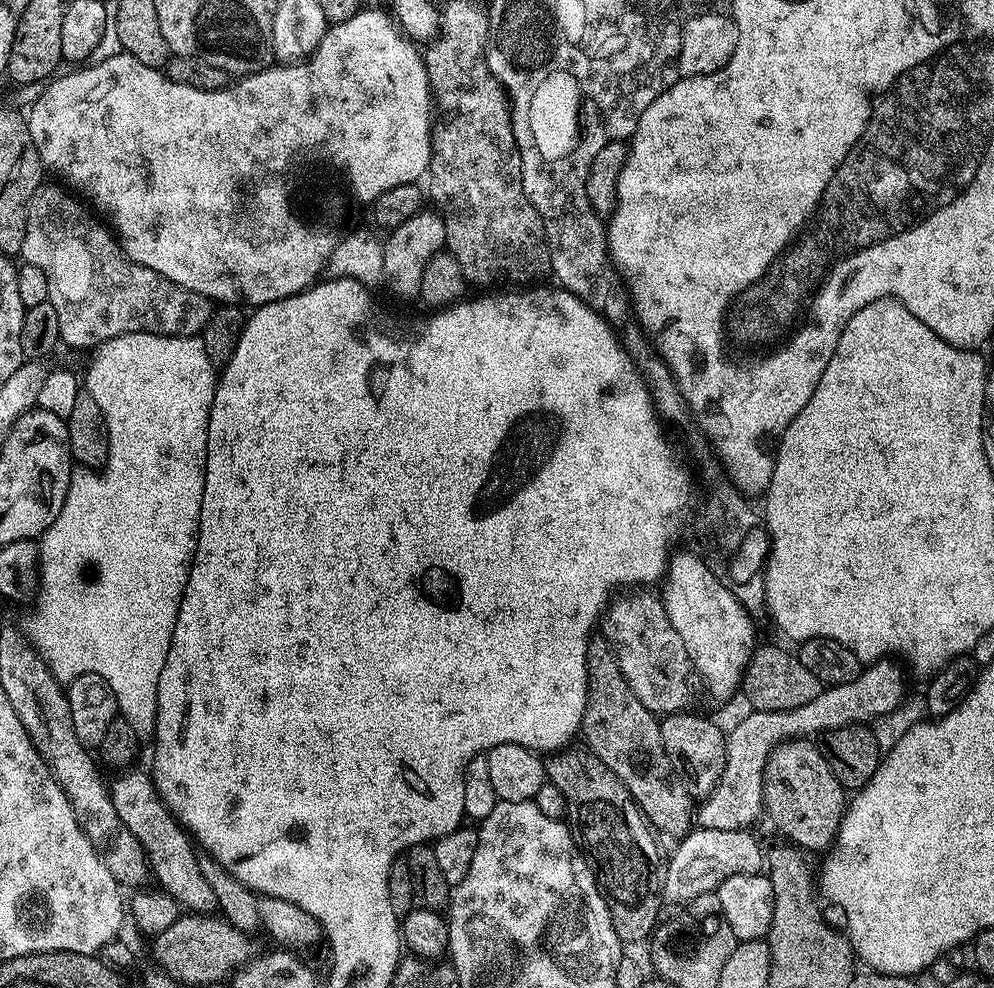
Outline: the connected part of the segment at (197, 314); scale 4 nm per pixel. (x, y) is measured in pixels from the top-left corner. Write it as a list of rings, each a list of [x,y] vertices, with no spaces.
[[[41,183],[40,188],[34,190],[34,194],[30,198],[28,217],[26,218],[26,238],[22,238],[22,250],[19,255],[22,257],[23,263],[38,266],[38,270],[42,270],[42,274],[46,274],[48,303],[52,304],[54,310],[58,313],[58,330],[60,331],[60,339],[65,345],[68,343],[72,348],[88,348],[87,350],[92,350],[99,345],[105,344],[110,338],[130,334],[131,332],[153,332],[159,336],[194,336],[203,333],[206,322],[212,317],[214,311],[213,301],[209,300],[207,296],[191,292],[166,278],[162,278],[158,273],[146,266],[135,264],[125,254],[123,248],[120,247],[119,239],[71,191],[65,190],[63,187],[60,187],[61,189],[55,188],[54,185],[48,183]]]

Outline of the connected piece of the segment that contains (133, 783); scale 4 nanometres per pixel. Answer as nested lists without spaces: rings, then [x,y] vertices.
[[[121,771],[118,775],[120,777],[110,784],[110,795],[118,818],[140,844],[151,875],[156,875],[155,883],[180,901],[188,912],[211,913],[216,908],[214,890],[210,890],[210,884],[198,870],[198,854],[192,850],[193,843],[189,835],[181,828],[177,817],[169,811],[168,805],[161,800],[151,775],[147,771],[132,771]]]

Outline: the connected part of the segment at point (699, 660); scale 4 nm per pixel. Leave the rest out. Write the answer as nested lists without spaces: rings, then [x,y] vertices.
[[[684,554],[671,561],[662,599],[664,609],[688,651],[691,667],[700,671],[716,696],[728,696],[741,687],[744,667],[758,647],[750,614],[710,570],[684,564]]]

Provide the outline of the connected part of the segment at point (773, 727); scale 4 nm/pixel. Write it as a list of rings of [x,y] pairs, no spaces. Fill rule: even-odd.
[[[885,658],[869,663],[861,671],[860,676],[854,682],[845,684],[834,684],[825,687],[806,706],[798,706],[794,710],[782,710],[781,712],[757,712],[749,711],[749,716],[744,716],[736,725],[733,726],[732,732],[727,733],[724,741],[724,769],[718,778],[712,792],[703,797],[704,804],[695,809],[694,820],[699,827],[713,828],[714,830],[738,830],[739,828],[748,830],[753,826],[759,816],[764,812],[764,771],[768,765],[768,756],[780,744],[801,738],[816,738],[825,732],[833,732],[839,728],[845,728],[851,724],[871,725],[878,718],[882,718],[895,711],[900,704],[906,699],[904,693],[904,672],[895,664],[895,659]]]

